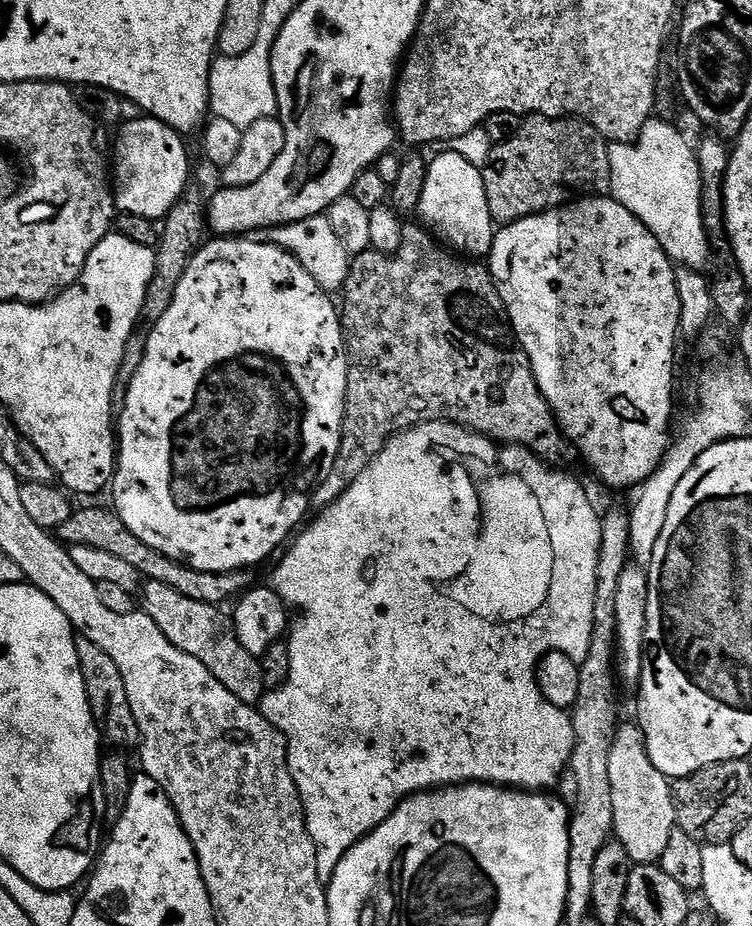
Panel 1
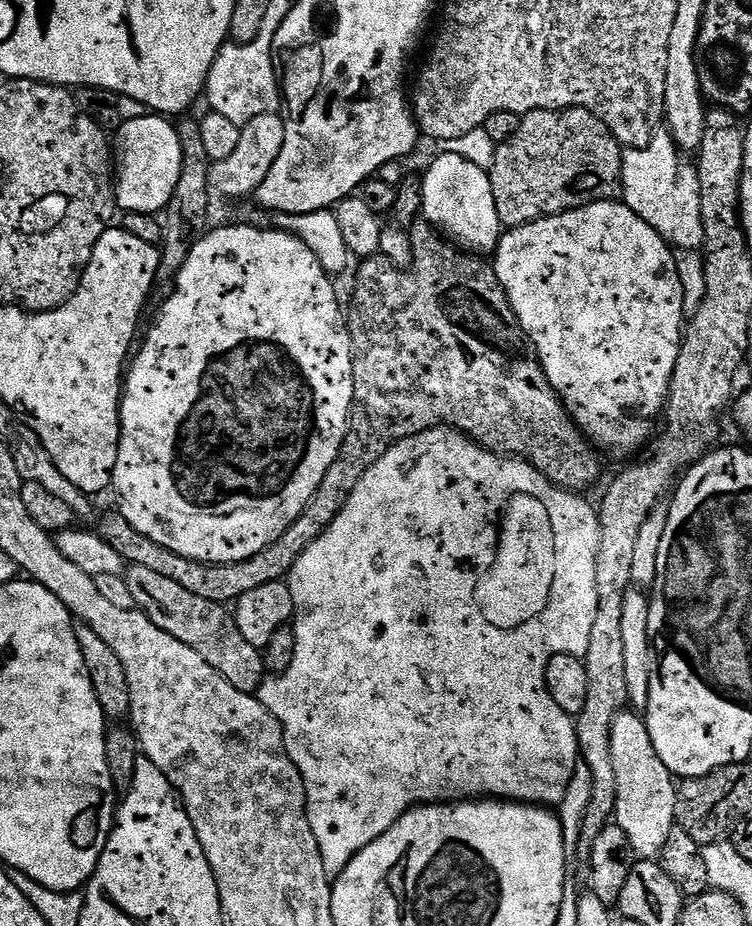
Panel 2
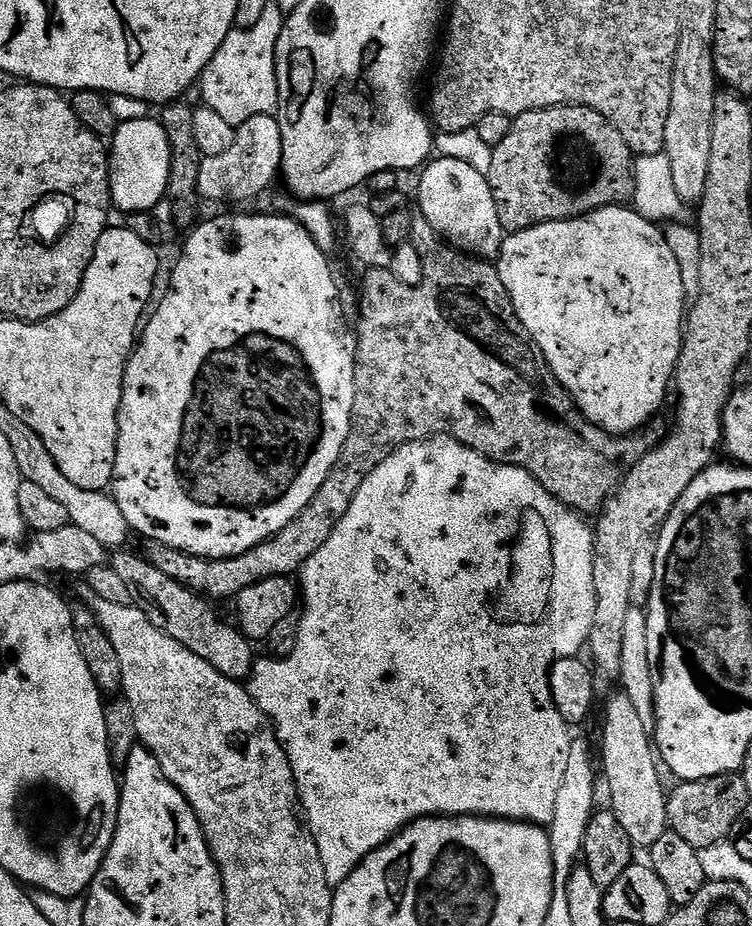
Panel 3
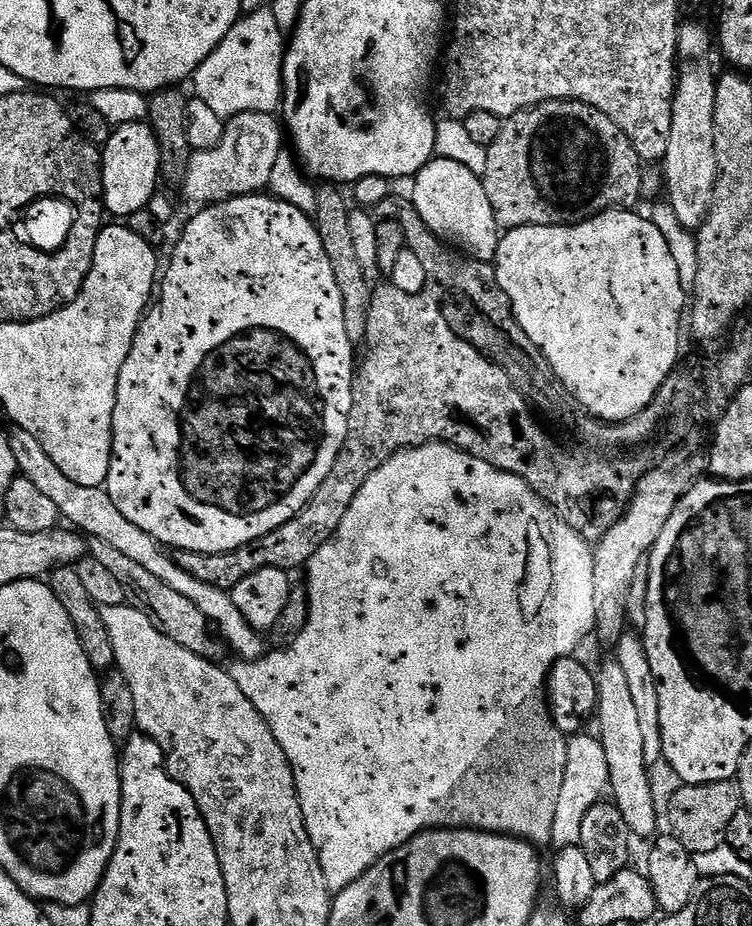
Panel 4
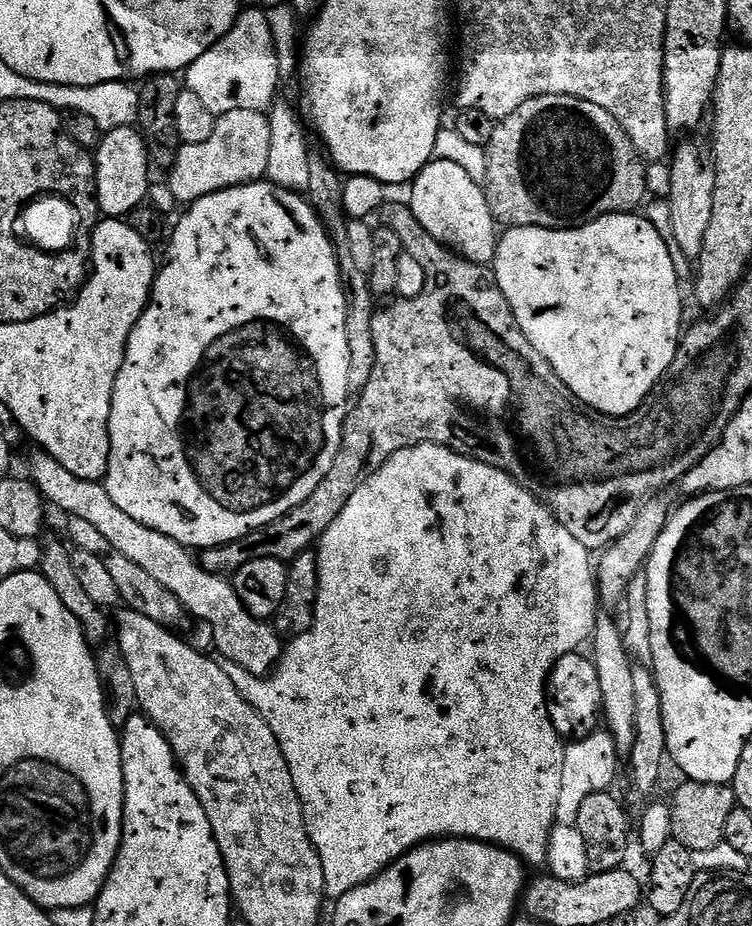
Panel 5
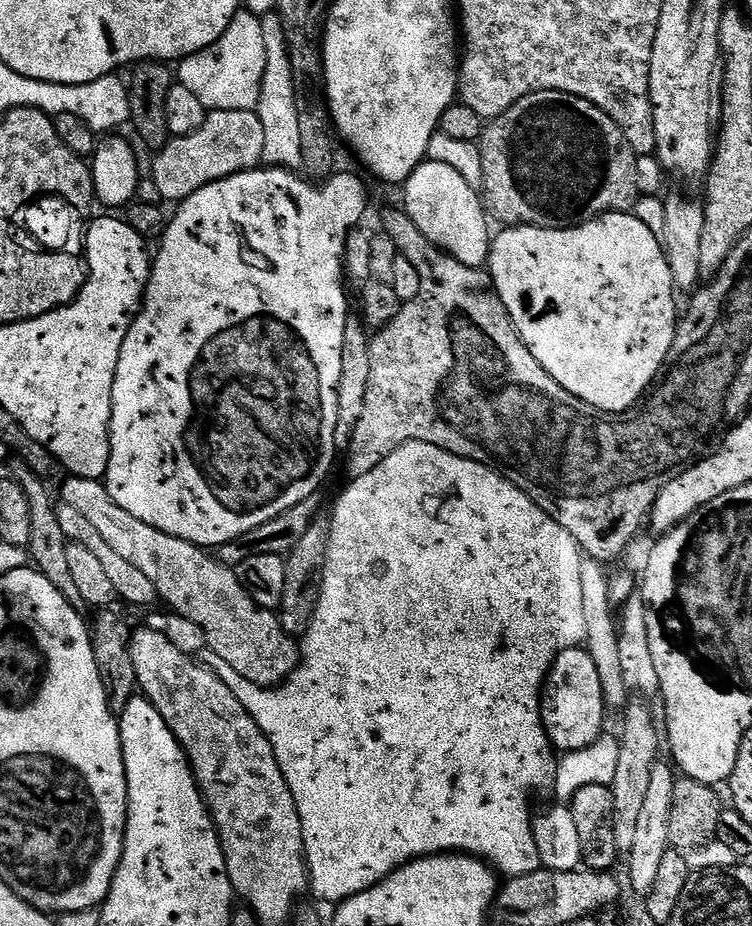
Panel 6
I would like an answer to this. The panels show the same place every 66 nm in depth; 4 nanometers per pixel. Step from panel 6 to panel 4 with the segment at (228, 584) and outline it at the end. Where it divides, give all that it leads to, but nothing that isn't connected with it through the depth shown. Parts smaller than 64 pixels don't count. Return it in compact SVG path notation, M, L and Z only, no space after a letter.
M13 427L11 431L8 441L10 450L14 450L14 462L19 475L34 482L34 486L38 486L42 494L47 494L54 501L54 506L58 506L61 517L72 523L69 525L73 529L79 530L85 537L92 540L106 542L106 546L114 546L114 550L122 550L126 558L134 558L138 566L150 570L150 574L166 582L170 590L178 590L178 594L190 598L190 602L194 602L194 606L198 606L198 610L202 610L202 614L206 614L208 621L218 629L223 643L231 651L232 648L236 651L235 655L239 659L260 660L263 658L266 654L265 637L257 632L254 626L250 626L246 618L242 618L238 606L234 606L231 595L225 589L210 586L210 582L198 582L194 574L186 574L186 570L178 566L175 555L165 545L159 544L150 534L146 534L146 530L138 530L138 526L134 526L134 522L130 522L130 518L126 518L126 514L122 514L122 510L114 506L114 502L108 497L104 488L78 486L78 482L70 482L70 478L66 478L66 474L62 474L62 470L58 470L58 466L50 462L50 454L42 450L42 442L38 442L34 434L26 434L26 430L17 427Z

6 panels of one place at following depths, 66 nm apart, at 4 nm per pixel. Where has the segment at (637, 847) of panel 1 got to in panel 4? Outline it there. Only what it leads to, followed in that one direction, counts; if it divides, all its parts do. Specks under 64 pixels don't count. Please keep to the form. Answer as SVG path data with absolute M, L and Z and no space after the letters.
M609 658L604 665L594 672L596 678L596 711L595 723L600 723L598 737L606 752L609 778L607 787L612 792L611 799L622 810L622 818L626 818L626 826L630 826L633 837L657 835L656 829L656 796L652 793L652 780L648 777L650 765L644 761L645 744L642 742L637 704L630 691L626 673L615 658Z

